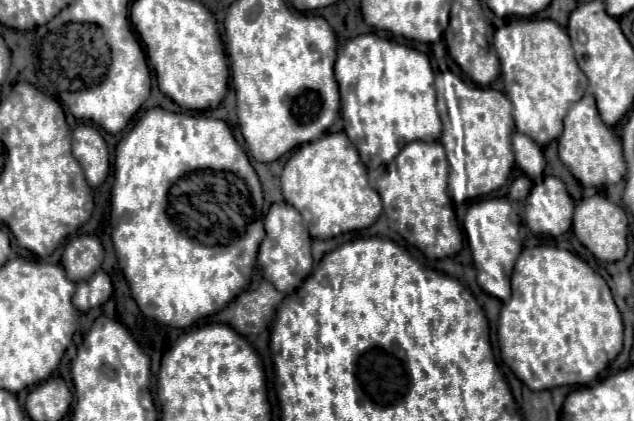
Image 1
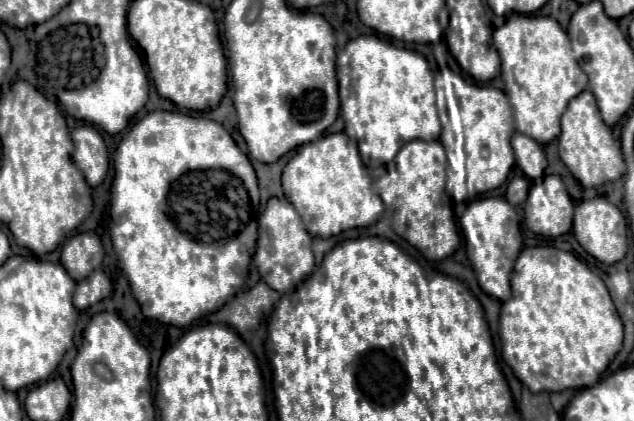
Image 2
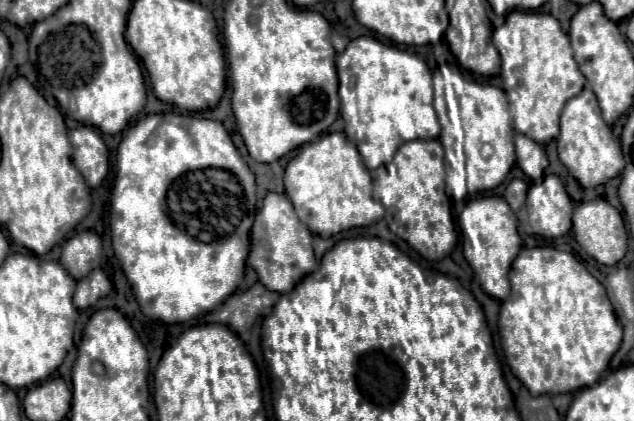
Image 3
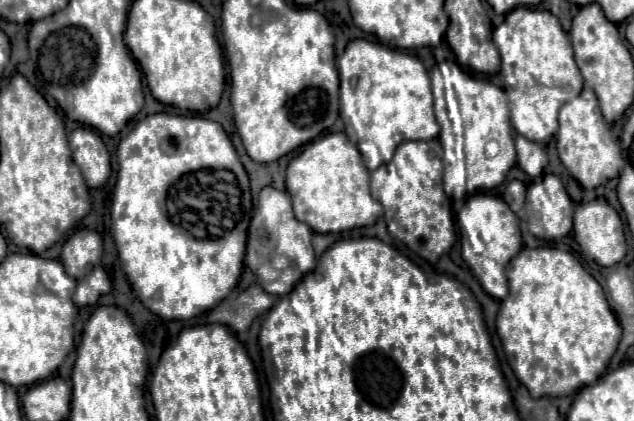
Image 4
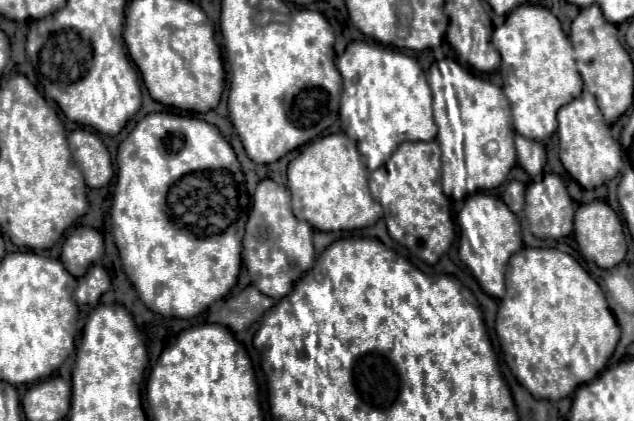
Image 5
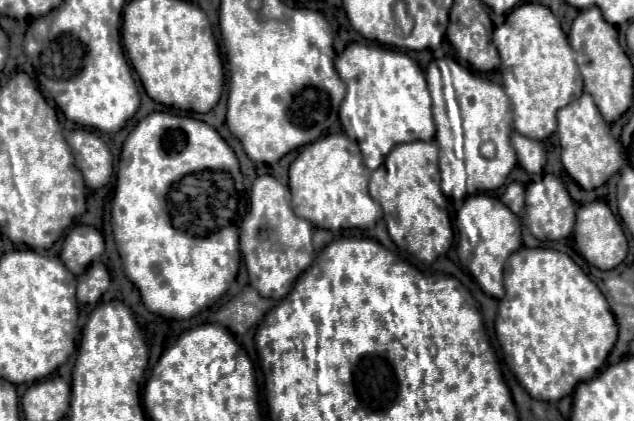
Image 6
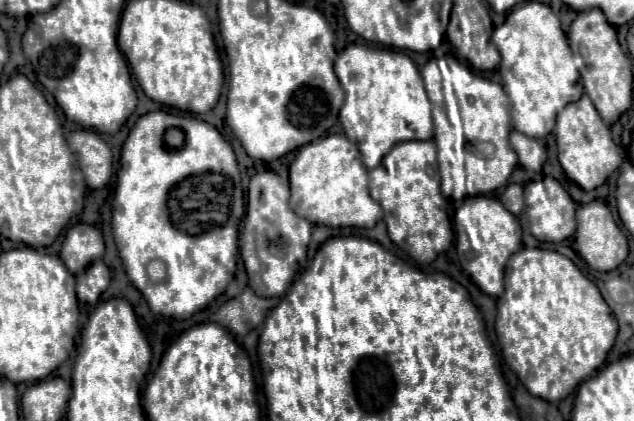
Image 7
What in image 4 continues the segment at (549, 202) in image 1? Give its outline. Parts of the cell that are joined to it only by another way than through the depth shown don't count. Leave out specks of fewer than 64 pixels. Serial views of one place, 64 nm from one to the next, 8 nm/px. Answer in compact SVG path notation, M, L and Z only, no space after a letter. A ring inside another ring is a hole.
M556 174L532 182L526 194L528 230L536 238L562 238L572 230L574 204Z

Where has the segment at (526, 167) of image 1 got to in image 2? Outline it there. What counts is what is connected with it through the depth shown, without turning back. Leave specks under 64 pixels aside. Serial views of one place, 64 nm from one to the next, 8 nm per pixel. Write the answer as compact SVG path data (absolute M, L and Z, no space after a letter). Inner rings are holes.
M516 132L512 136L512 148L516 152L516 164L522 168L522 172L530 180L540 180L544 176L544 168L548 164L542 146L536 140L532 140L530 136Z

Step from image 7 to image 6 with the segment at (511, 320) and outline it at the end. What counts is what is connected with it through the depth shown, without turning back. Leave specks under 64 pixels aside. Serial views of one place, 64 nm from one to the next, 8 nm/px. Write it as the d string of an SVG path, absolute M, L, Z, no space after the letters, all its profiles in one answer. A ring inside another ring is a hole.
M520 248L506 262L504 288L506 296L498 306L496 336L504 352L504 362L520 380L520 384L528 388L532 398L556 402L568 396L576 384L590 380L602 370L618 338L618 326L598 286L570 256L550 248Z

